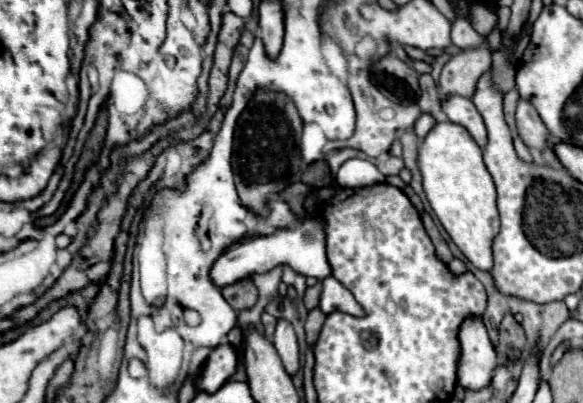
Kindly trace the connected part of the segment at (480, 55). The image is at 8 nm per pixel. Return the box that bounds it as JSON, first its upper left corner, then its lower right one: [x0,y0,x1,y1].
[440,44,492,98]

